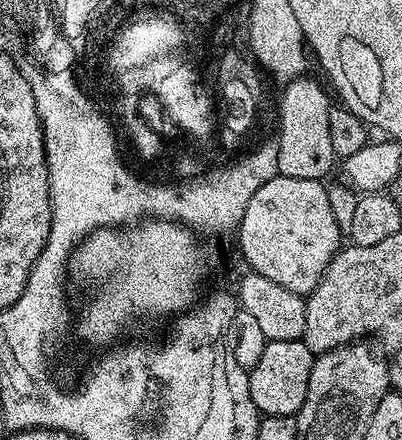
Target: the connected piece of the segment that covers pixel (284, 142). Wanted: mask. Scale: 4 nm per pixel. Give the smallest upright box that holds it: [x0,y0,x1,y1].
[276,79,336,181]

